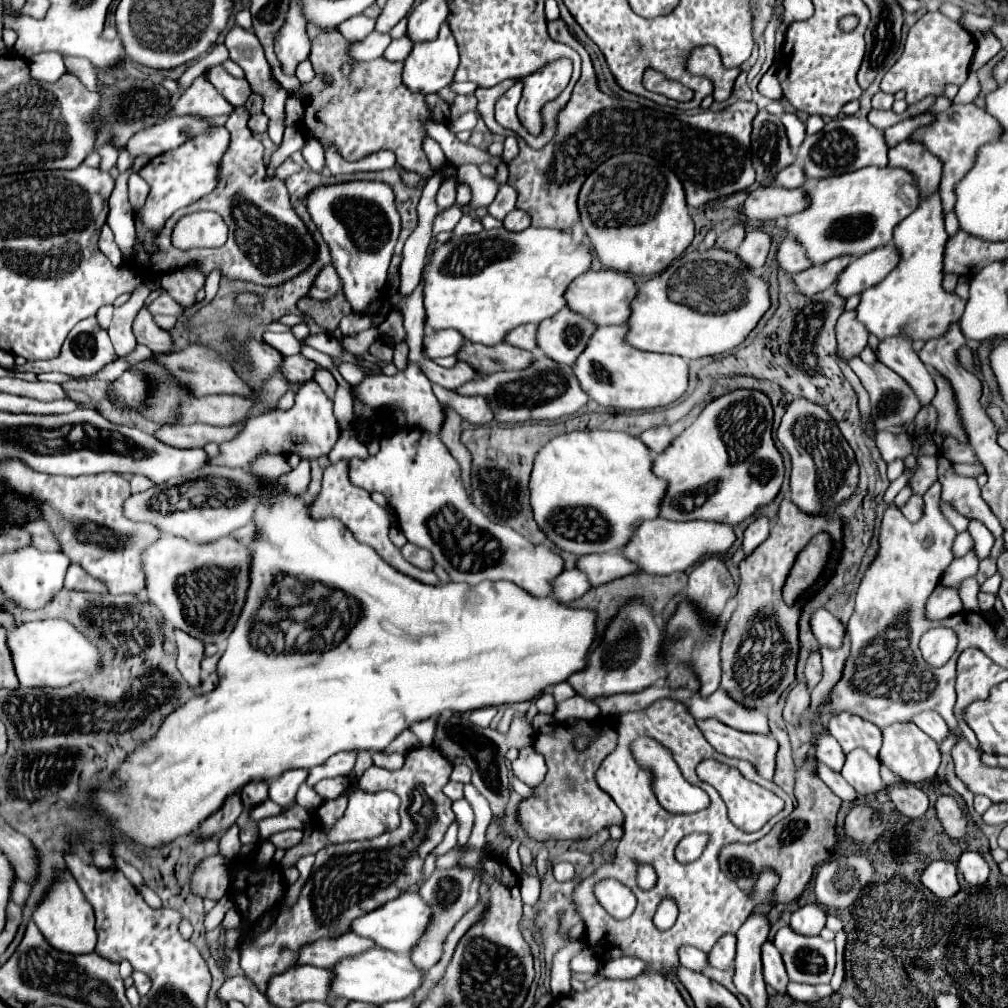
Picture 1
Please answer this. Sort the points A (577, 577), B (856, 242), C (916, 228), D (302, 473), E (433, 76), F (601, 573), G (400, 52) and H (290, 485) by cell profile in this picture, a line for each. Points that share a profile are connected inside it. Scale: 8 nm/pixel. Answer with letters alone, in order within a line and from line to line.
A
B
C
D H
E
F
G

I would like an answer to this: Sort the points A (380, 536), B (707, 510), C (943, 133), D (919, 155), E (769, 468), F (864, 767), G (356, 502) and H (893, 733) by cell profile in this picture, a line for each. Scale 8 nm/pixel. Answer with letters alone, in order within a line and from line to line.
A G
B E
C
D
F
H

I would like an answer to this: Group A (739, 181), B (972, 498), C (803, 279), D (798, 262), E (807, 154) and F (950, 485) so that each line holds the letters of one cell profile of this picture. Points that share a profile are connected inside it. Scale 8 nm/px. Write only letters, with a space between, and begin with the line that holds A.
A
B F
C
D
E

